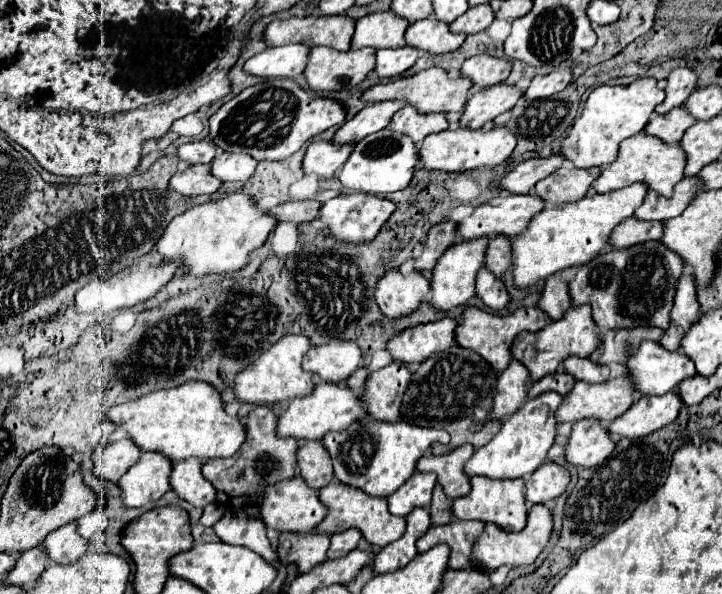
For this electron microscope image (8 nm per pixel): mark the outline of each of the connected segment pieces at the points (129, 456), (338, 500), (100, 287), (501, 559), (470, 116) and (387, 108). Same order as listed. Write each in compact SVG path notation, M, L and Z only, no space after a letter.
M129 438L107 444L93 454L93 474L101 480L117 482L139 460L139 454L141 450Z
M333 480L331 484L327 484L325 488L319 490L319 500L327 506L327 516L317 524L315 532L325 532L331 536L331 534L345 532L349 528L357 528L361 532L361 536L371 546L377 546L377 548L383 548L383 546L395 542L405 532L405 518L389 514L385 498L371 498L365 492L359 492L357 488L337 484L337 480Z
M149 252L141 258L137 258L131 266L123 268L121 272L117 272L115 276L107 278L107 280L93 280L89 282L85 288L81 288L75 294L75 304L79 312L113 312L119 308L129 308L135 306L139 302L145 302L147 298L155 296L179 270L179 260L177 262L165 262L163 256L159 256L159 252Z
M537 504L531 506L529 516L527 516L527 524L521 532L507 532L497 528L495 524L487 524L481 538L475 542L475 548L471 552L471 562L477 562L481 568L485 568L487 572L497 570L501 566L529 566L535 562L535 558L539 556L539 552L545 548L549 536L551 536L551 528L553 528L553 520L551 520L551 510Z
M511 84L481 88L469 98L459 124L465 128L481 128L485 122L511 110L521 96L523 96L523 90Z
M383 100L375 104L367 104L353 120L347 120L335 134L335 144L351 144L359 142L365 136L379 132L391 124L391 116L401 110L407 102L405 100Z

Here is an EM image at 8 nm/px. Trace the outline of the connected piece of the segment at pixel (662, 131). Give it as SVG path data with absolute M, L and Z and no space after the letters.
M675 108L675 110L669 110L667 114L651 116L651 120L647 122L647 128L643 130L645 134L655 136L665 144L673 144L681 140L681 136L685 134L687 128L691 128L691 124L695 124L695 118L685 108Z

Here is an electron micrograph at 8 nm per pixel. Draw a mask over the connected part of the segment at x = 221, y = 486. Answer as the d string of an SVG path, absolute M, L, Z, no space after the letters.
M257 406L247 414L245 422L245 432L247 440L239 448L239 452L233 458L215 458L207 460L201 468L205 480L209 480L217 492L225 494L229 498L229 506L241 508L241 504L247 504L255 498L259 482L265 486L293 478L297 460L297 440L293 438L277 438L275 436L275 426L277 426L277 416L271 412L269 406Z

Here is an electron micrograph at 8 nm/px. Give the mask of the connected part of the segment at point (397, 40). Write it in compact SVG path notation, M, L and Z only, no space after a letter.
M391 10L367 14L357 20L351 48L399 48L405 44L405 30L409 22L395 16Z

